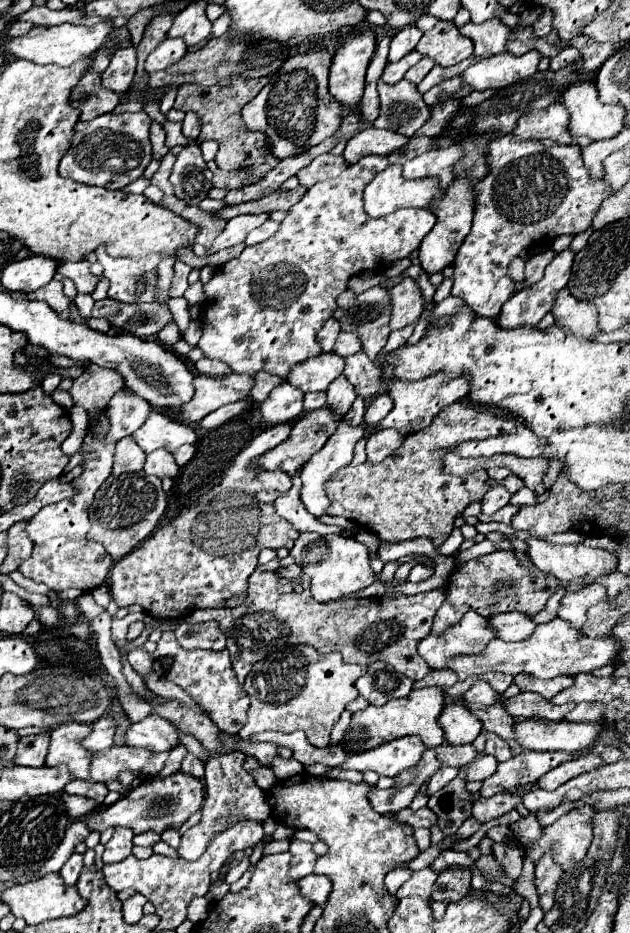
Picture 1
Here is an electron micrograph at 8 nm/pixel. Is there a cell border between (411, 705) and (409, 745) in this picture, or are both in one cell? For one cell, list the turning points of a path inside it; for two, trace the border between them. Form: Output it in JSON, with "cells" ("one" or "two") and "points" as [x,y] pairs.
{"cells":"two","points":[[349,755],[370,751],[381,747],[382,744],[411,735],[419,736],[419,739],[422,739],[427,749]]}

